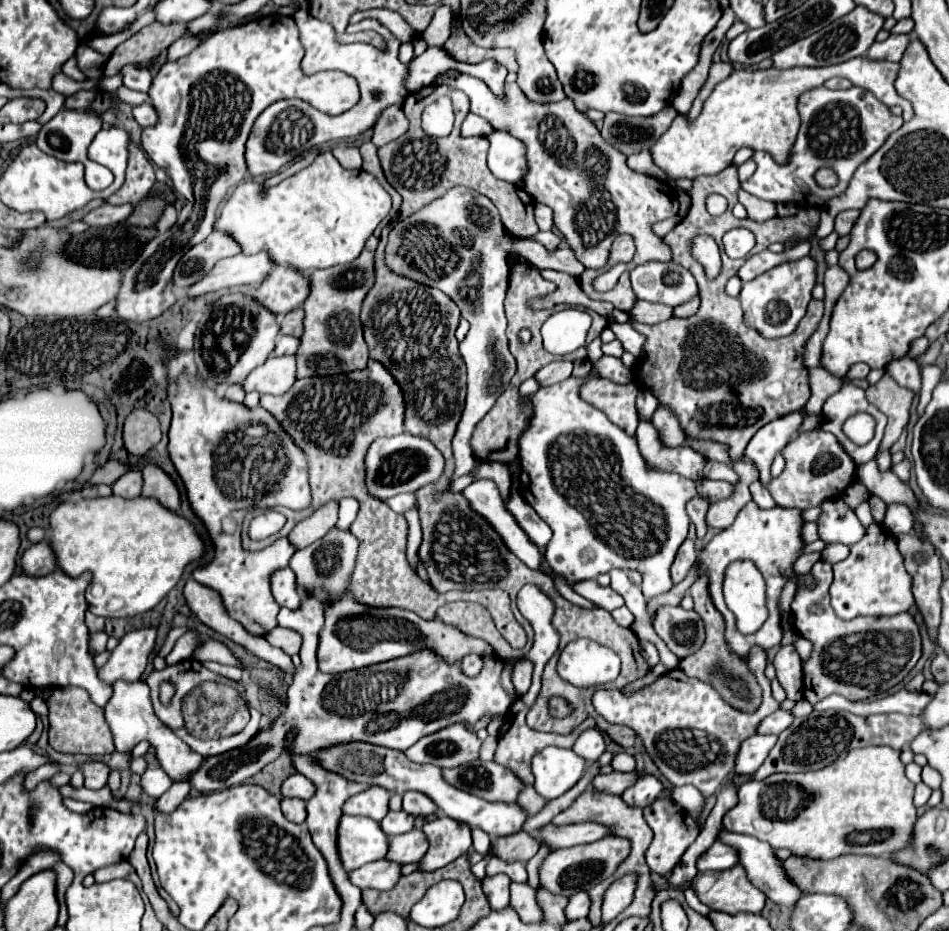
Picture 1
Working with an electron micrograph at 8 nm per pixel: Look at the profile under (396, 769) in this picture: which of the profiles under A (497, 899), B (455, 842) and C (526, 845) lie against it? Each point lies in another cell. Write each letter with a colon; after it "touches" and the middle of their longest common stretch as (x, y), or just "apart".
A: apart
B: touches (456, 819)
C: touches (506, 835)

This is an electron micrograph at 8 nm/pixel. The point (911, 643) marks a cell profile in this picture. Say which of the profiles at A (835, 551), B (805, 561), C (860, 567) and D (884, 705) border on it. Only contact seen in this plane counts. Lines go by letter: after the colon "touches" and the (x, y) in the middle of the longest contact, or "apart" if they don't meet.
A: touches (827, 561)
B: touches (813, 565)
C: touches (857, 616)
D: touches (839, 695)

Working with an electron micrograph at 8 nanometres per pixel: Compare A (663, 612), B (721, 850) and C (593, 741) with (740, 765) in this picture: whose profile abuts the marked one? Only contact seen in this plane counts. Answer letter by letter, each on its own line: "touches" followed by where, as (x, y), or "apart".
A: apart
B: apart
C: apart

